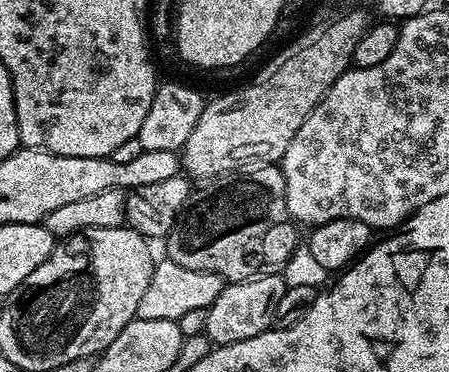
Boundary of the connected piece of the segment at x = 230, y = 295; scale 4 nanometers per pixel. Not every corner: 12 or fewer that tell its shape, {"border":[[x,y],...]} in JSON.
{"border":[[281,274],[226,283],[206,308],[211,344],[274,327]]}

